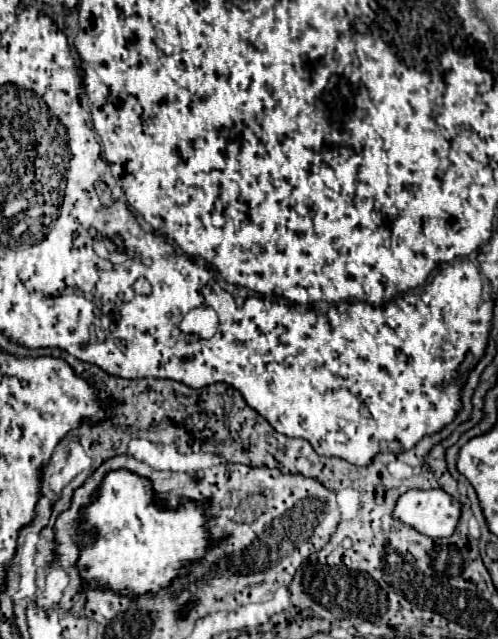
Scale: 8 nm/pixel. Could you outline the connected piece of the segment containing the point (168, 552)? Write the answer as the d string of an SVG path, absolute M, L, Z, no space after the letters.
M113 471L103 479L99 499L85 509L83 529L99 531L93 545L83 547L79 567L87 585L103 583L117 593L143 595L169 585L173 577L185 573L185 563L201 559L209 541L203 523L207 515L195 503L183 503L177 511L159 511L151 503L149 481L129 473Z

